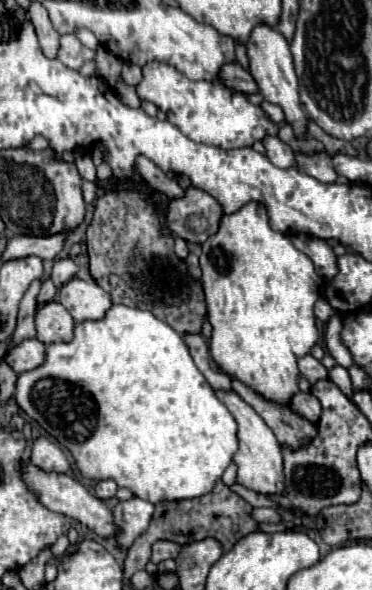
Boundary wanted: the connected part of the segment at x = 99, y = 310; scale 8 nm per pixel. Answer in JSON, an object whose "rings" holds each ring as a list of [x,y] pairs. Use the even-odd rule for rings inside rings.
{"rings":[[[78,277],[62,285],[58,295],[60,303],[70,311],[74,321],[98,321],[112,307],[108,291],[104,291],[94,281],[82,281]]]}

